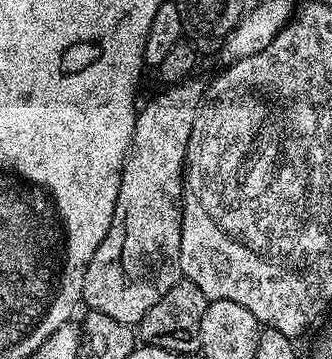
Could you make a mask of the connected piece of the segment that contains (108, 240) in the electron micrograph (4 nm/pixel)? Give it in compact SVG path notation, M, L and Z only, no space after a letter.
M186 81L165 89L158 99L142 106L137 113L135 129L129 152L119 181L119 197L115 201L115 213L107 229L107 237L95 249L83 277L81 297L89 311L107 313L115 321L126 325L140 324L141 318L183 276L181 273L181 212L183 210L183 172L186 170L187 141L191 141L191 125L201 107L202 84Z

